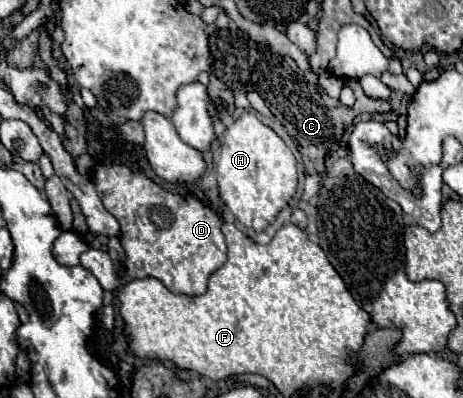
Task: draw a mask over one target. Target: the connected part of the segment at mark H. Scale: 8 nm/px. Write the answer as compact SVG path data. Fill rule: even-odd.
M242 113L226 131L216 159L220 199L242 227L262 231L274 223L278 211L294 197L298 185L296 159L286 143L254 113Z

